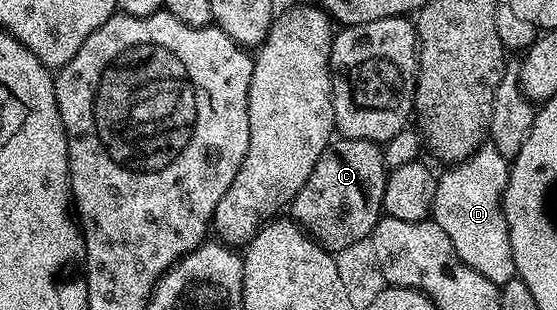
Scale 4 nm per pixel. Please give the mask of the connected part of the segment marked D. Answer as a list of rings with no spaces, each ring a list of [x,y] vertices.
[[[484,145],[471,154],[469,159],[463,160],[458,165],[446,168],[444,175],[438,176],[435,184],[435,196],[431,206],[431,215],[441,229],[445,229],[445,237],[453,241],[453,249],[469,269],[477,269],[481,277],[489,282],[502,285],[510,279],[516,278],[515,262],[513,261],[513,249],[509,241],[509,229],[503,216],[503,191],[507,187],[507,176],[509,174],[509,161],[497,153],[497,149],[490,145]]]

